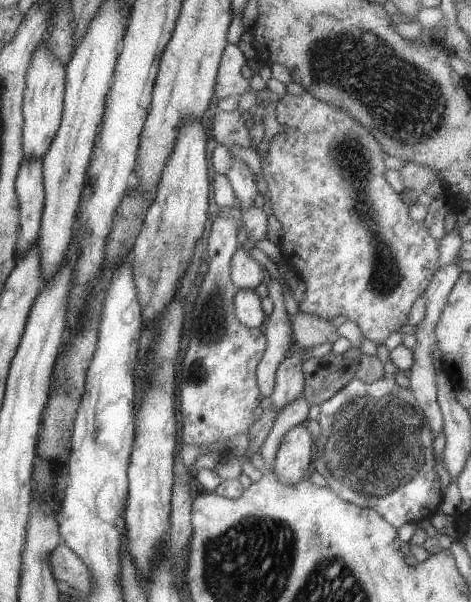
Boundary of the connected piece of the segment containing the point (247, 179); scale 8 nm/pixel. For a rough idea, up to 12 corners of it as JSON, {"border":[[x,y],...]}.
{"border":[[234,158],[225,177],[241,211],[258,193],[246,164]]}

